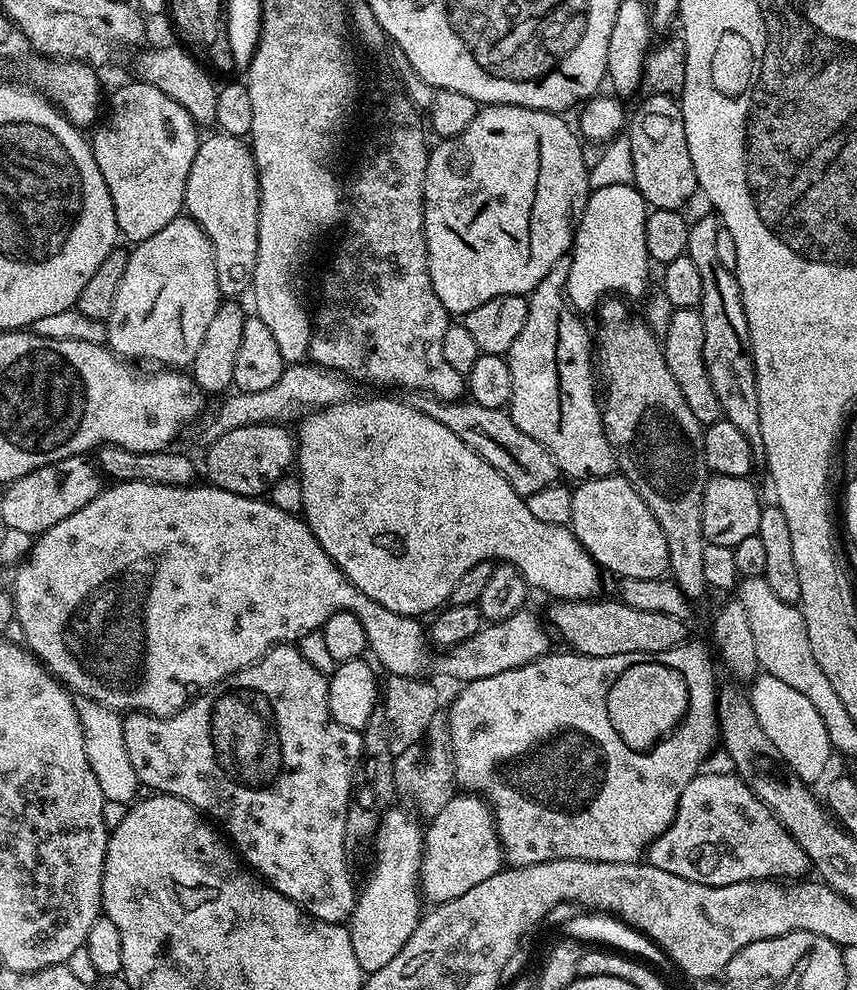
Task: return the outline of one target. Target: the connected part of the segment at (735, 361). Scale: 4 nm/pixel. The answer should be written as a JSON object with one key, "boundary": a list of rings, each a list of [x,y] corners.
{"boundary":[[[707,215],[689,223],[686,253],[690,262],[698,266],[698,274],[702,274],[702,302],[698,309],[704,335],[702,358],[706,362],[710,386],[714,386],[714,394],[718,394],[723,419],[734,422],[736,429],[746,434],[746,442],[750,442],[752,449],[760,450],[762,426],[758,418],[756,367],[752,361],[752,343],[748,341],[748,323],[742,306],[742,294],[735,271],[722,266],[722,261],[718,259],[715,241],[722,225],[715,215]]]}

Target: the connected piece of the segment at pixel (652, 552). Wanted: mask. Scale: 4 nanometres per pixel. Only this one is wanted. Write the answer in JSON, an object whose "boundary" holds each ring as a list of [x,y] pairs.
{"boundary":[[[623,474],[577,483],[572,501],[572,533],[605,573],[613,572],[616,578],[661,579],[669,571],[666,534],[662,534],[662,526],[658,526],[658,518],[654,518],[642,494]]]}

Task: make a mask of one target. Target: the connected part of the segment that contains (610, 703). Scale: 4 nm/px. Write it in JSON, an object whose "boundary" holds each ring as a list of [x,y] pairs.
{"boundary":[[[685,642],[658,654],[582,656],[579,652],[563,650],[557,656],[540,656],[532,664],[518,666],[514,670],[502,670],[502,674],[490,674],[490,678],[467,681],[461,687],[464,689],[457,694],[452,709],[446,712],[455,783],[461,789],[482,794],[491,804],[492,814],[496,818],[496,833],[500,835],[500,847],[504,849],[507,863],[511,867],[525,868],[531,864],[566,858],[635,864],[668,829],[670,822],[674,822],[682,790],[686,790],[687,784],[701,771],[700,763],[711,754],[712,747],[718,744],[716,672],[708,661],[707,650],[692,643]]]}

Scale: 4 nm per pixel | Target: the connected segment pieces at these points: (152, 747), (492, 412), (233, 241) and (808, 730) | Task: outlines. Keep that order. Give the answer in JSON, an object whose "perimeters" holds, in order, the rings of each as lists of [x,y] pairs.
{"perimeters":[[[[295,643],[277,644],[258,662],[237,672],[231,672],[227,678],[213,684],[211,688],[193,695],[188,703],[172,716],[152,716],[149,712],[133,712],[123,717],[123,723],[126,751],[130,756],[131,765],[134,766],[134,773],[145,789],[148,787],[148,790],[156,794],[182,798],[187,804],[195,806],[197,812],[215,821],[251,871],[263,877],[267,883],[277,888],[286,898],[293,900],[315,920],[344,924],[352,919],[352,912],[356,909],[358,888],[357,885],[352,885],[352,876],[348,873],[350,856],[344,847],[344,835],[346,810],[352,798],[352,771],[360,761],[362,735],[357,729],[334,722],[328,705],[328,676],[314,670],[311,662],[302,658],[300,649]]],[[[427,394],[417,395],[414,403],[422,414],[442,422],[446,430],[454,430],[454,434],[458,434],[458,438],[462,438],[462,442],[466,442],[470,450],[474,450],[483,460],[490,462],[490,466],[494,466],[494,470],[498,470],[498,474],[502,474],[506,482],[514,486],[519,496],[527,498],[530,494],[538,494],[538,490],[557,483],[556,459],[542,445],[534,442],[530,434],[522,434],[522,430],[514,426],[512,417],[505,409],[478,406],[471,398],[445,402]]],[[[204,136],[200,148],[194,154],[194,162],[190,162],[190,178],[186,178],[186,194],[184,206],[187,215],[210,238],[214,250],[214,266],[218,274],[220,295],[224,298],[240,298],[252,287],[254,266],[258,262],[258,218],[260,217],[260,183],[256,160],[252,156],[251,147],[239,136]]],[[[767,674],[757,675],[750,687],[754,714],[758,714],[758,722],[762,730],[766,730],[766,738],[770,738],[770,742],[774,742],[780,751],[780,759],[797,774],[826,771],[828,759],[834,756],[834,749],[826,734],[826,722],[822,722],[810,698],[798,694],[794,686],[786,686],[786,682],[778,682],[778,678]]]]}

